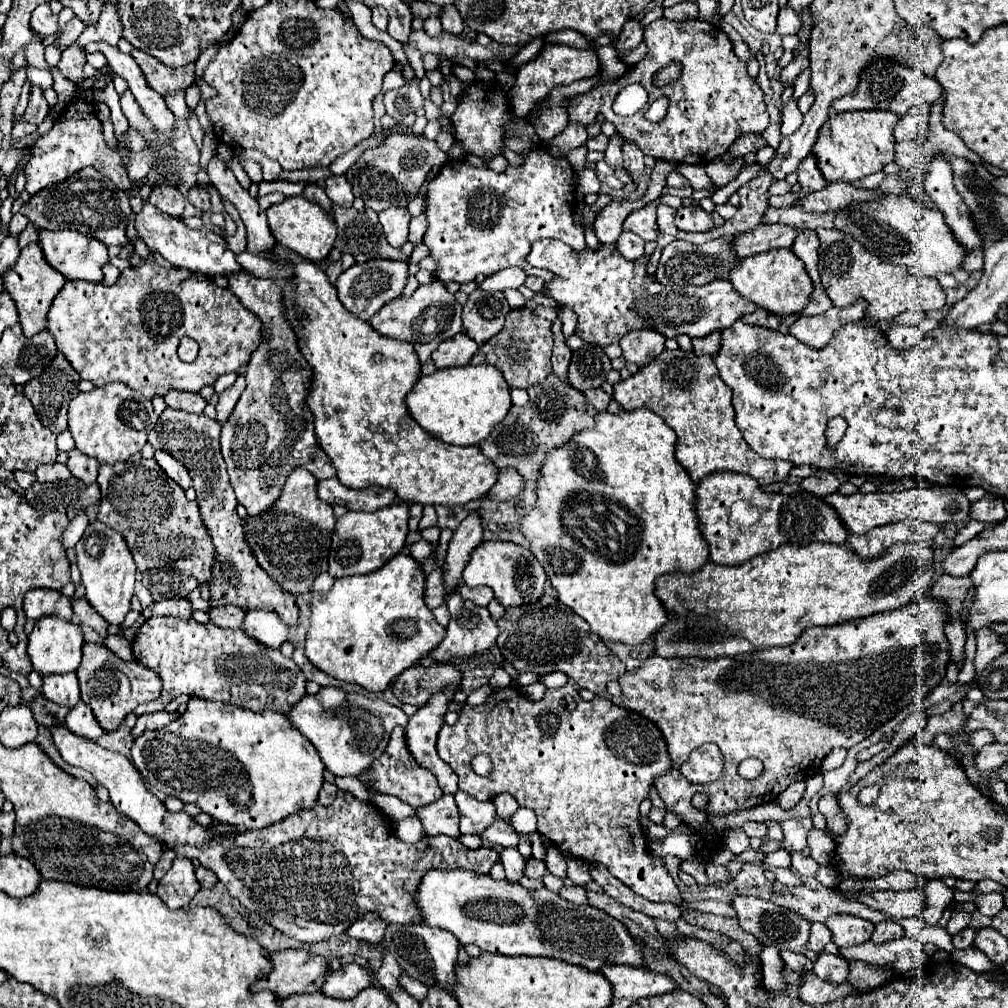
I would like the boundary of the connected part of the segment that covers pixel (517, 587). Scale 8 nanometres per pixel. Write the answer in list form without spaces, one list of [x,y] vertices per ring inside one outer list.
[[[485,540],[471,552],[471,560],[463,570],[461,582],[467,586],[489,586],[495,592],[495,598],[499,598],[501,604],[509,608],[509,606],[537,600],[545,590],[547,578],[545,578],[543,566],[535,560],[533,552],[527,546],[517,546],[517,544],[499,542],[499,540],[495,542]]]

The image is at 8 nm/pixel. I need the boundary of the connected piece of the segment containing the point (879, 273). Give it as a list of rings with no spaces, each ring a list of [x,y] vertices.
[[[817,228],[815,232],[821,240],[819,246],[821,282],[835,306],[847,308],[857,298],[865,298],[869,302],[867,316],[871,316],[871,320],[875,322],[891,320],[905,310],[931,312],[931,310],[941,310],[945,306],[945,292],[939,286],[937,278],[911,276],[907,268],[879,260],[875,254],[867,252],[857,240],[835,228],[833,230]]]

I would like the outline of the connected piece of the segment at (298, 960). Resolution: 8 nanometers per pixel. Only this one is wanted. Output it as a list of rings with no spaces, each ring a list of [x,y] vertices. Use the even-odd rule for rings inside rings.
[[[283,950],[271,952],[271,962],[275,964],[269,976],[257,980],[251,990],[271,990],[277,998],[287,998],[289,994],[305,992],[319,976],[329,974],[329,958],[309,954],[305,950]]]

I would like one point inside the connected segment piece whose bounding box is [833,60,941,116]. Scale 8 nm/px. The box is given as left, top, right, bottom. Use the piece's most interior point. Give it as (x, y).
(883, 86)

